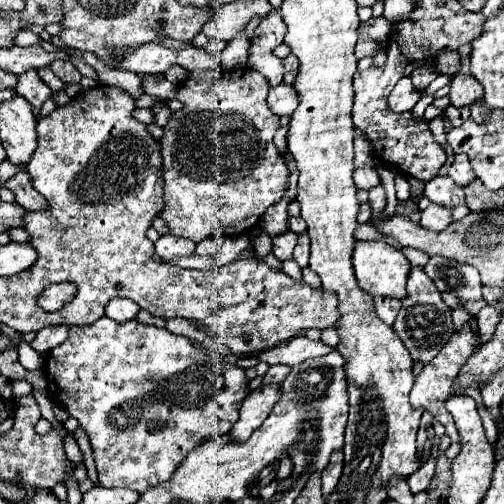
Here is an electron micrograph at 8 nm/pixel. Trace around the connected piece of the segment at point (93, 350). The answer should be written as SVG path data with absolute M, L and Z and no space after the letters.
M100 317L96 323L92 323L88 327L70 327L66 341L62 345L54 347L46 355L46 379L48 379L50 397L54 401L62 403L66 407L66 411L70 413L70 417L74 417L78 421L80 429L88 435L92 451L94 451L94 461L96 461L96 471L98 471L100 483L104 487L128 487L128 489L134 489L138 493L144 493L146 489L168 481L172 477L172 473L176 471L176 467L184 461L186 453L204 441L204 439L198 439L198 437L226 435L234 427L234 423L238 421L240 401L244 401L244 397L250 393L250 389L248 389L250 379L246 377L244 369L240 369L234 363L228 363L216 351L210 351L210 349L202 347L200 343L196 343L188 337L174 335L168 329L158 329L154 325L146 325L146 323L140 323L136 319L126 321L126 323L116 323L108 317Z

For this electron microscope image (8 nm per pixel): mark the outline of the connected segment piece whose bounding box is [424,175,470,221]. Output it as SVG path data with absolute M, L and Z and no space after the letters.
M448 175L430 179L426 183L424 195L432 203L438 203L438 205L444 205L444 207L452 207L454 209L454 221L462 219L462 217L466 217L470 213L470 209L466 205L466 199L464 199L464 189L460 185L456 185Z

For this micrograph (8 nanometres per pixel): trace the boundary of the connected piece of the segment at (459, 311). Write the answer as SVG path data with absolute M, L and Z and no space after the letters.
M460 302L457 307L452 310L452 319L454 327L456 327L456 331L459 331L465 324L468 324L468 322L474 318L475 316L464 310L462 302Z

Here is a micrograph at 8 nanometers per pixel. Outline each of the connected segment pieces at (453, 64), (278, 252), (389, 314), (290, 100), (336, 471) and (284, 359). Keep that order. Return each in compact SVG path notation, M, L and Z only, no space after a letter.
M444 49L438 53L436 57L436 69L440 73L446 73L446 75L456 75L458 69L460 69L460 55L458 51L450 51L450 49Z
M288 229L288 233L282 233L280 237L272 237L272 243L274 243L274 249L272 249L272 253L280 259L280 261L284 261L284 259L290 259L292 257L292 251L294 251L294 247L296 247L296 233L292 233L290 229Z
M374 297L374 303L376 303L376 313L378 317L386 323L386 325L392 325L396 321L396 315L400 311L400 305L402 301L400 299L388 299L388 297Z
M280 83L280 85L270 89L270 93L268 93L268 105L280 117L282 115L292 115L296 105L298 105L298 95L296 95L292 85Z
M342 449L332 453L330 457L330 463L328 467L324 469L322 473L322 493L324 493L324 499L330 497L330 493L334 491L338 479L340 479L340 471L342 471L342 463L344 463L344 455L342 455Z
M294 337L268 351L262 351L258 357L260 357L260 361L264 361L268 365L282 363L282 365L296 367L306 359L322 357L322 355L328 355L330 351L332 351L332 347L324 345L322 341L310 341L308 337Z

